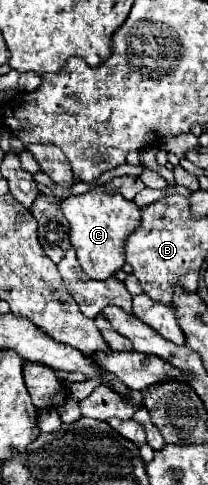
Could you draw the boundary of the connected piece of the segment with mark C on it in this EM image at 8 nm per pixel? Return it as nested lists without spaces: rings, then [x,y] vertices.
[[[96,187],[84,195],[72,195],[62,201],[64,217],[70,223],[70,241],[76,249],[78,261],[82,265],[82,271],[90,279],[104,281],[106,277],[112,277],[118,269],[122,269],[124,261],[124,243],[126,237],[132,233],[132,229],[138,227],[140,209],[134,201],[126,201],[124,197],[110,195],[102,187]]]

